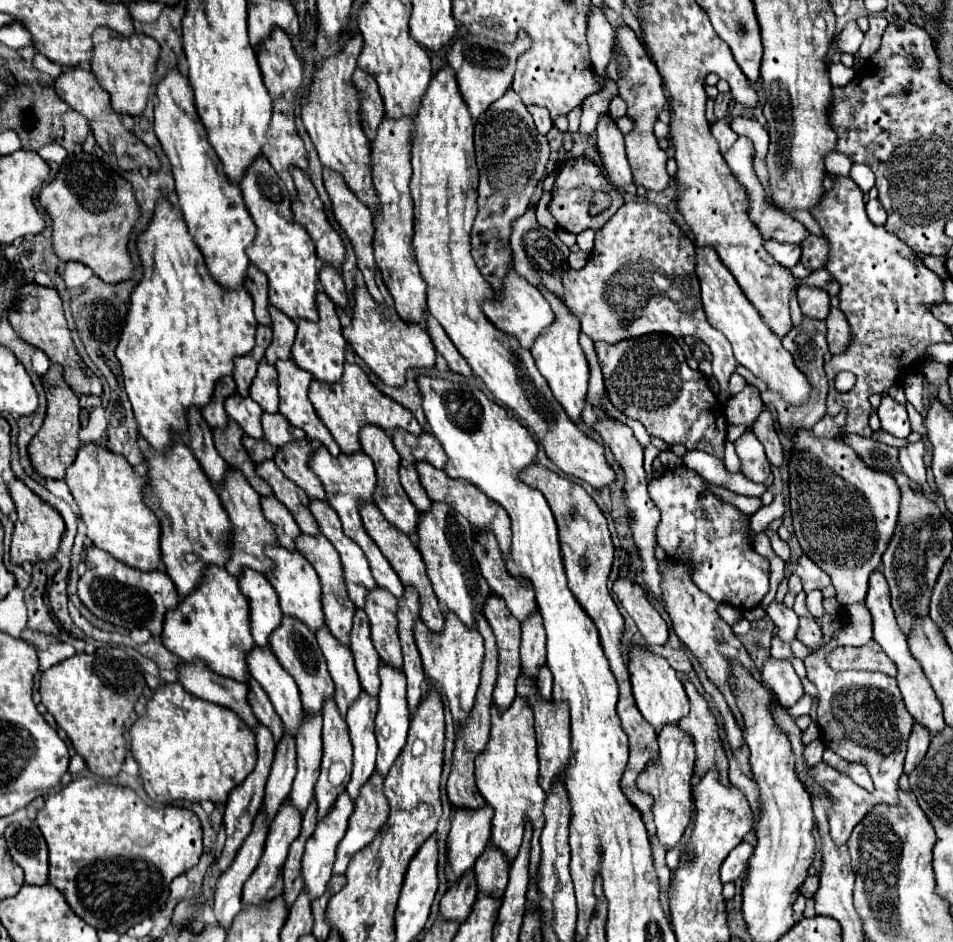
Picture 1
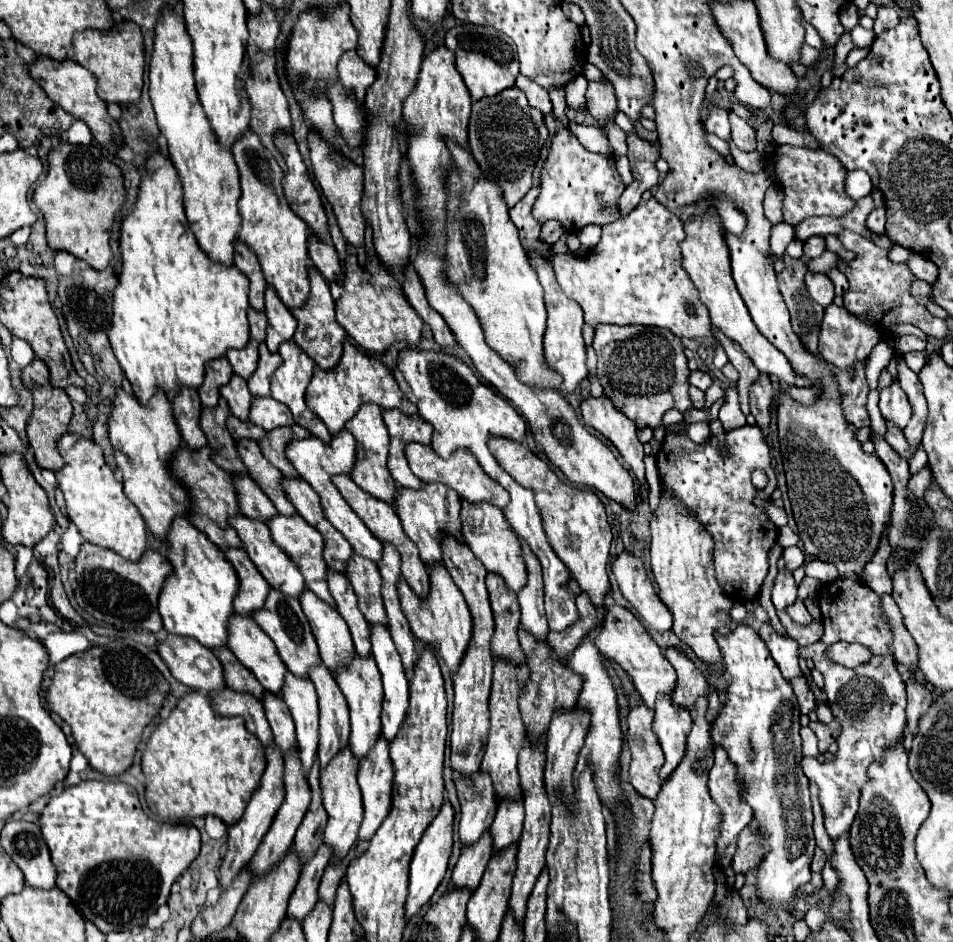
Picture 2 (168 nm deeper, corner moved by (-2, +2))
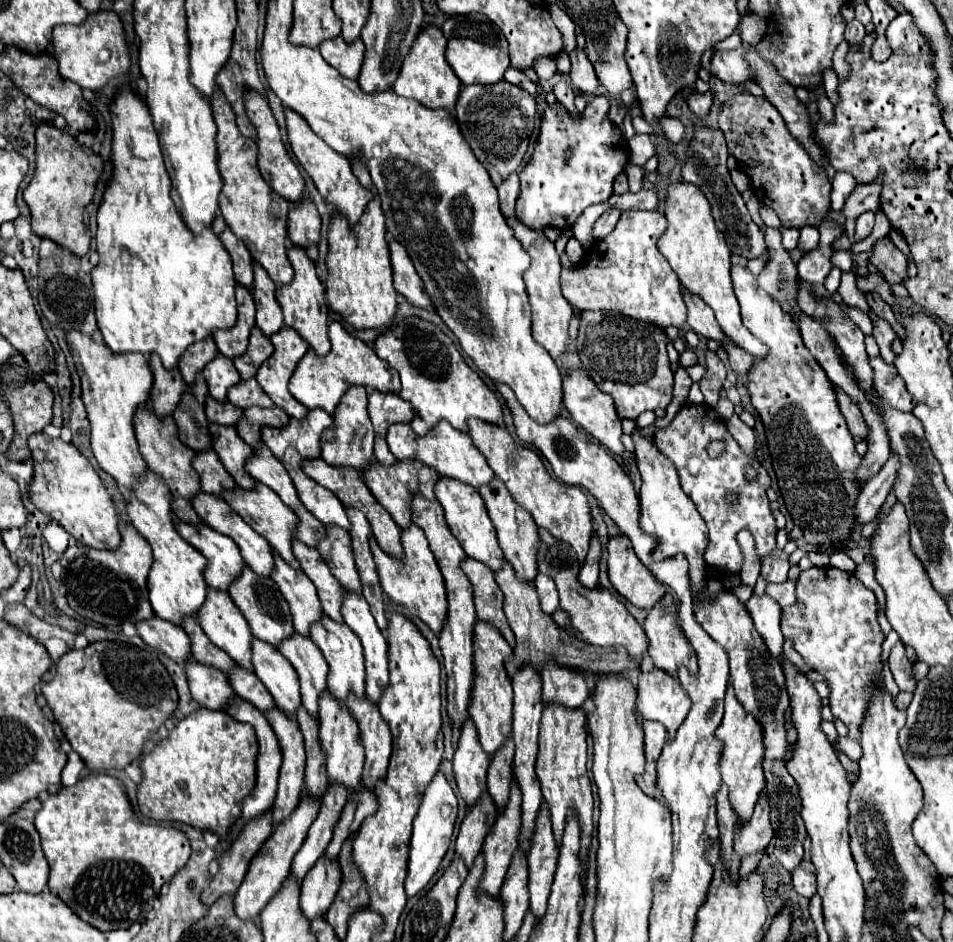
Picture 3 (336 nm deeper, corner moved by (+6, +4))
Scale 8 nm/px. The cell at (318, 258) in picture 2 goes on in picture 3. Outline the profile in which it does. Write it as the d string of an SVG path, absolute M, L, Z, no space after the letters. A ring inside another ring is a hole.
M309 196L303 198L303 206L291 206L289 212L289 240L299 248L319 244L321 218Z

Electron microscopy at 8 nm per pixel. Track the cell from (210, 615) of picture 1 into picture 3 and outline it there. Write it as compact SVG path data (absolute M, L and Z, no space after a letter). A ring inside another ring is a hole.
M147 470L147 482L143 482L143 486L139 486L135 494L131 494L131 500L127 502L127 512L131 516L133 526L153 548L153 566L147 578L149 602L153 606L153 612L155 616L181 626L185 618L197 616L199 608L207 598L209 586L203 578L207 558L199 550L195 550L187 540L183 540L175 530L171 494L167 486L159 482L159 476L151 474L151 470Z

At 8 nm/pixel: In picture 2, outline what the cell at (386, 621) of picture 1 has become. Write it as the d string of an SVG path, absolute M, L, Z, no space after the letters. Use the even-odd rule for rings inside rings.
M353 554L347 560L345 576L349 578L359 598L359 610L363 612L367 622L387 626L387 614L381 600L381 576L377 564L371 564L371 560L363 560L363 556L359 554Z

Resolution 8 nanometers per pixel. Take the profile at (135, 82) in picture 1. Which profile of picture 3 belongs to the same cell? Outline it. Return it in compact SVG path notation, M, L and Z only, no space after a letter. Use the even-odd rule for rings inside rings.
M99 10L97 14L89 14L89 18L79 26L55 26L53 50L61 76L87 90L101 90L109 80L125 76L131 70L131 56L123 22L113 10ZM101 52L109 52L109 58L101 60Z

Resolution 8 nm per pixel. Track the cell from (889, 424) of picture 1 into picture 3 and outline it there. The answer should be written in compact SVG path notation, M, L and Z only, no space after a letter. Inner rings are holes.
M873 358L871 366L875 370L875 390L879 392L883 402L887 402L895 410L911 412L915 404L911 402L911 396L907 396L903 380L899 378L899 374L895 374L895 368L887 366L881 358Z

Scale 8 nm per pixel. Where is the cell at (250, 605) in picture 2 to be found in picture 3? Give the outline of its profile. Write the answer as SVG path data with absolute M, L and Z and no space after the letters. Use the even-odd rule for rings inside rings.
M175 520L179 534L195 546L203 556L207 556L209 566L205 572L207 584L215 590L229 590L229 586L241 576L243 572L243 556L239 546L231 542L231 538L211 530L209 526L203 530L195 530L195 526L187 526L185 522Z

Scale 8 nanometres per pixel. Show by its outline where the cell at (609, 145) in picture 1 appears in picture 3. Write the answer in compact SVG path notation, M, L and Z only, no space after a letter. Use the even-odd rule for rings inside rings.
M585 50L579 52L569 52L571 58L571 74L569 80L573 84L573 88L585 96L593 96L599 92L599 78L591 66L591 62L587 60Z

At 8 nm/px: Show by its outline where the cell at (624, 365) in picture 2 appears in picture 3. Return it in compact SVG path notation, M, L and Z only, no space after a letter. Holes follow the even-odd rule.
M591 310L581 314L579 358L597 388L613 396L619 418L635 420L641 412L667 408L673 400L673 370L667 356L667 342L665 332L649 322Z

